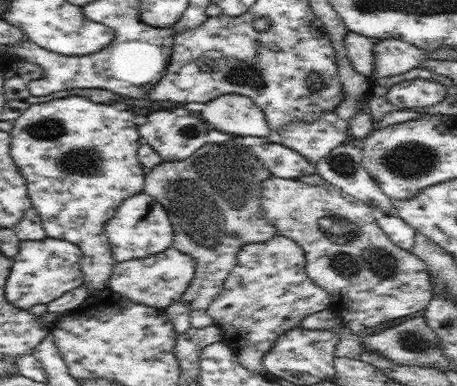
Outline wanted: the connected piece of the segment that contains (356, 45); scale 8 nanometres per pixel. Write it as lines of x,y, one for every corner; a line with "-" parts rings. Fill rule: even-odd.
349,31
344,44
353,70
373,82
374,43
365,35

